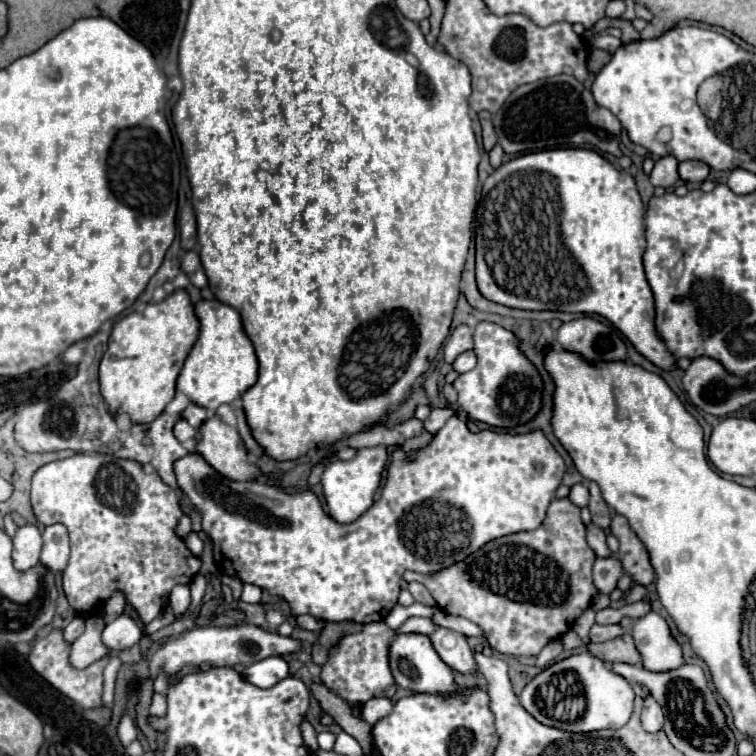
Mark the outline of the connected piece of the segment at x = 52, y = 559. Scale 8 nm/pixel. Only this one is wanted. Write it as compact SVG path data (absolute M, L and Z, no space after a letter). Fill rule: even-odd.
M52 524L44 528L44 546L40 554L40 562L52 570L52 572L64 572L70 556L70 546L68 546L68 532L62 524Z

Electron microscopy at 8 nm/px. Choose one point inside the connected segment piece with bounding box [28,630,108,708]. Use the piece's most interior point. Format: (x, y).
(49, 657)

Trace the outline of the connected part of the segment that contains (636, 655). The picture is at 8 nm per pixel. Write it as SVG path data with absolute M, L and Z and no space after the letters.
M628 632L628 640L624 638L614 638L608 642L600 642L600 644L592 644L588 642L586 648L602 658L604 662L626 662L626 664L638 664L640 662L640 652L636 652L632 634Z

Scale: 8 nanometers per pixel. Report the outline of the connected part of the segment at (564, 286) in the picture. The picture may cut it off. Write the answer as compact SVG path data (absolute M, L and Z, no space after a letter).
M586 148L542 150L512 158L486 178L474 226L476 280L488 300L522 310L600 314L652 364L668 372L676 368L676 356L656 336L654 296L642 268L646 250L644 206L628 172L616 170L598 152Z

